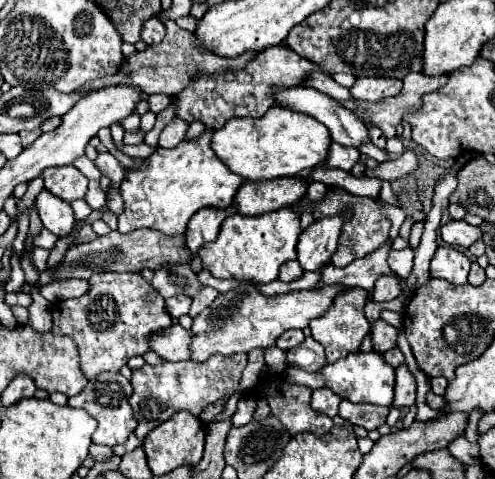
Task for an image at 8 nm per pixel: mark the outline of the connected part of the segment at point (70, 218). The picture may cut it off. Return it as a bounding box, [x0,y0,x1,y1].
[36,189,76,237]

